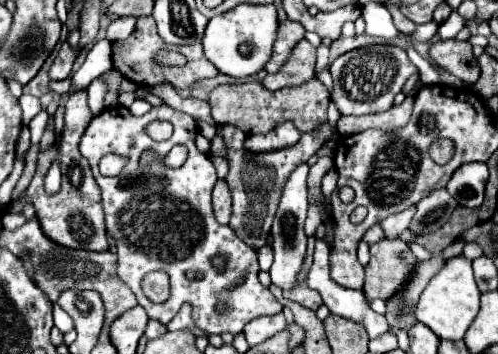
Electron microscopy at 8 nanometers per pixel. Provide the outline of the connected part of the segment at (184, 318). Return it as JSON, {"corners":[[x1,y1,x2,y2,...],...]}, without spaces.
{"corners":[[183,305,181,313,175,317,175,321,171,321,171,325,167,325,169,331,179,331,179,329,185,329,185,331,191,331,195,337,203,337,207,333,203,333,199,327,193,325,191,321,191,309,187,309,187,305]]}

